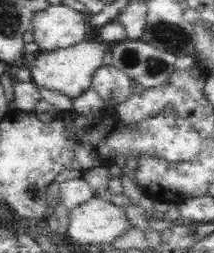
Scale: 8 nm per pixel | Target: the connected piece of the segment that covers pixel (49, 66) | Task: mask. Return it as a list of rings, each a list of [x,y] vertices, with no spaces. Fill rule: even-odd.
[[[80,40],[63,48],[52,51],[39,51],[36,54],[34,65],[30,67],[31,83],[42,92],[61,92],[69,97],[78,97],[90,89],[94,73],[102,66],[102,58],[108,52],[109,44],[104,41]]]

